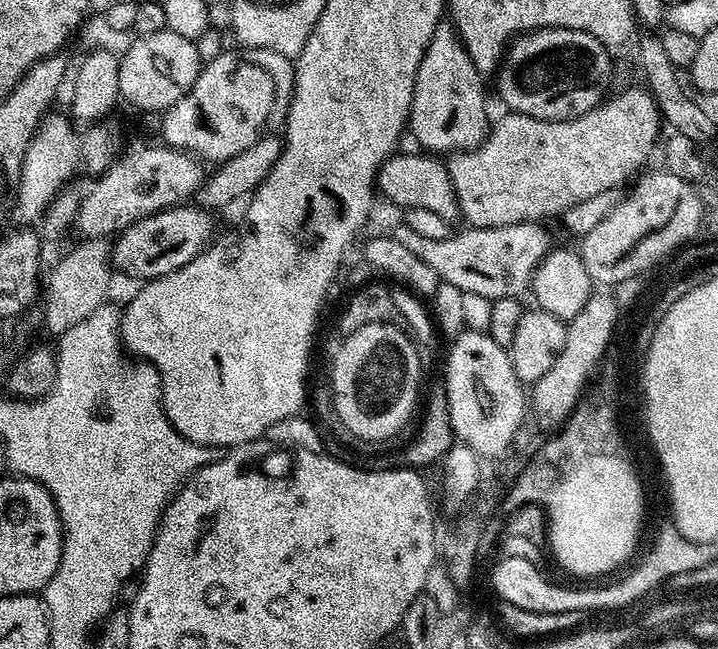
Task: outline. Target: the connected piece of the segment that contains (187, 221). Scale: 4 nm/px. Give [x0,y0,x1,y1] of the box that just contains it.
[112,202,216,282]

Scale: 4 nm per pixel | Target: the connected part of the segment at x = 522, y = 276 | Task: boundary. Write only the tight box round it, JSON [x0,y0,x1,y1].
[390,222,550,300]

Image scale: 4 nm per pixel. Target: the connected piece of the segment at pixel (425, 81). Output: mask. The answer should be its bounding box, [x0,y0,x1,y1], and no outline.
[408,23,488,153]

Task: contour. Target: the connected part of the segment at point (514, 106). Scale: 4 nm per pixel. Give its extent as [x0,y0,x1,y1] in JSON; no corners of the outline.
[494,28,612,120]

